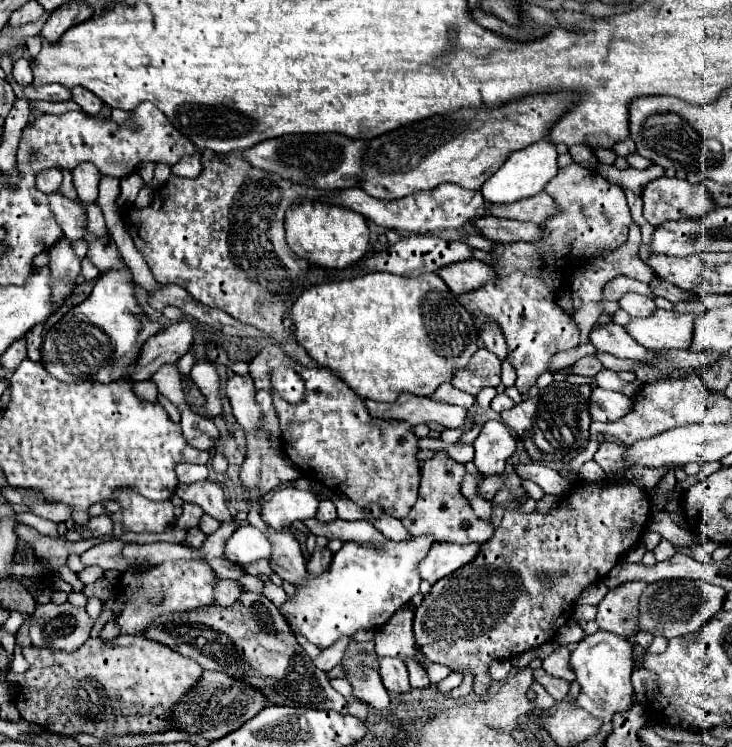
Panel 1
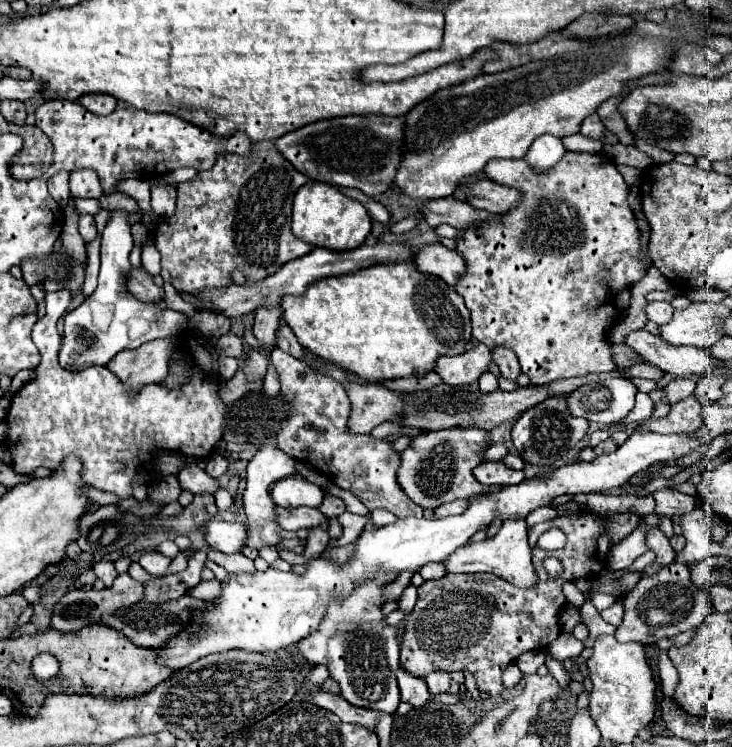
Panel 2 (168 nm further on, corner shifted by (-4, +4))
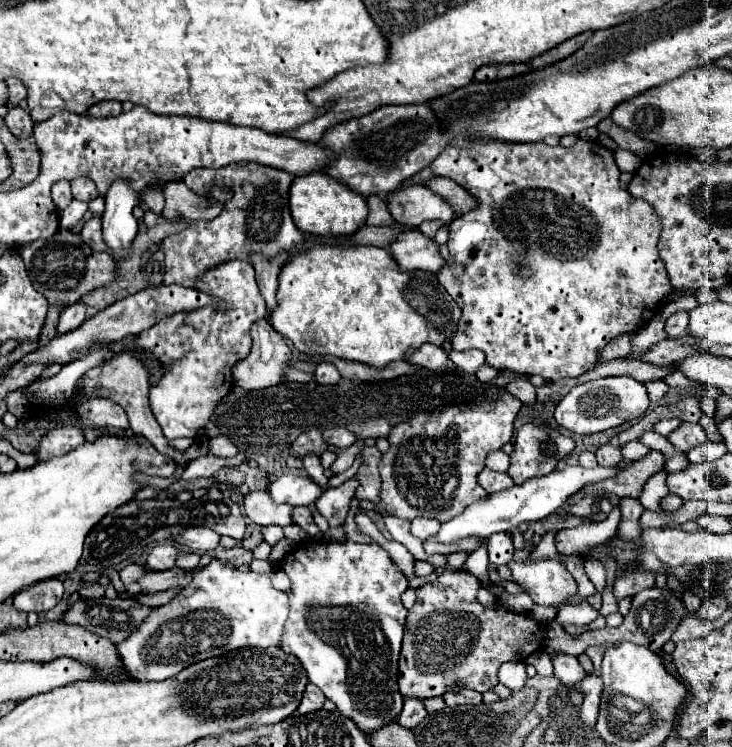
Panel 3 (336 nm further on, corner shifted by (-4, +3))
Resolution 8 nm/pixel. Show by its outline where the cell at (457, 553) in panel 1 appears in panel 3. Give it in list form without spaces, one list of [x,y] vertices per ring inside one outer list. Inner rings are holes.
[[[543,560],[537,564],[509,562],[513,580],[533,598],[535,604],[553,606],[559,610],[569,596],[577,592],[575,578],[557,560]]]

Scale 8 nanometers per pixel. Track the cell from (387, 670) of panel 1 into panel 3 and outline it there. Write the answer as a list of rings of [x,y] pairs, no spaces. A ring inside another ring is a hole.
[[[405,698],[405,706],[403,706],[403,712],[399,716],[399,724],[403,728],[415,728],[417,724],[421,724],[421,720],[427,716],[425,708],[423,708],[423,702],[421,700],[415,700],[415,698]]]

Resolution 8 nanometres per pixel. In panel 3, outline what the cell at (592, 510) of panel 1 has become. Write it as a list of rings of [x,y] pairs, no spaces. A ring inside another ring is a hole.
[[[445,570],[435,582],[417,588],[417,602],[407,614],[403,648],[399,658],[399,692],[403,698],[433,698],[443,696],[449,688],[471,688],[477,692],[491,690],[499,684],[497,672],[503,662],[509,660],[525,660],[535,650],[543,648],[543,628],[533,622],[527,614],[507,612],[503,608],[487,610],[477,600],[479,580],[469,572],[449,572]]]

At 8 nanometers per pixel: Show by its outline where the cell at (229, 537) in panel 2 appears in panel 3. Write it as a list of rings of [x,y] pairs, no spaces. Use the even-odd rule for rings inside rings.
[[[191,526],[191,528],[185,528],[179,536],[173,536],[173,542],[181,544],[181,546],[187,546],[193,552],[203,554],[207,550],[213,550],[219,544],[219,534],[209,530],[209,528]]]

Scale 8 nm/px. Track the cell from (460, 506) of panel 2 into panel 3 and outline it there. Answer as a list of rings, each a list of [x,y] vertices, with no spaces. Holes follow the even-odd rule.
[[[415,518],[413,522],[411,522],[411,534],[413,536],[417,536],[417,538],[421,538],[421,540],[425,540],[427,536],[433,536],[433,534],[437,534],[437,528],[439,528],[441,524],[437,522],[437,520],[429,520],[429,518]]]

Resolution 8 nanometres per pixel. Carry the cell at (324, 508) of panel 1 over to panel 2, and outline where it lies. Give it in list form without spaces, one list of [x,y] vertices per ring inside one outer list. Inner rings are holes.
[[[325,495],[323,503],[319,505],[319,511],[329,515],[329,517],[339,517],[343,511],[345,511],[345,503],[339,499],[339,497],[333,497],[333,495]]]

